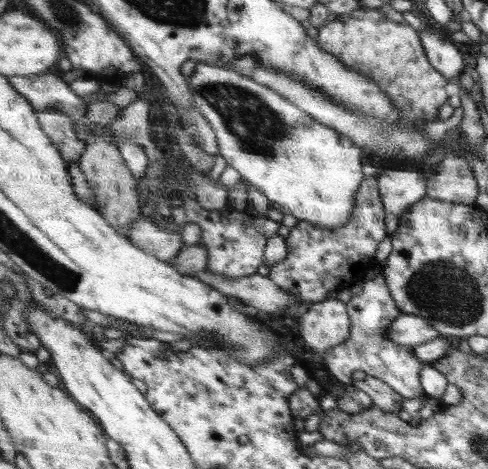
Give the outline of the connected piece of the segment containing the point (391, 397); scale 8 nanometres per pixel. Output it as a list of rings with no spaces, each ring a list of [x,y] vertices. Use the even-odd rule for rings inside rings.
[[[367,375],[364,380],[353,380],[350,384],[353,389],[365,392],[372,399],[374,406],[384,412],[398,415],[403,410],[401,407],[403,396],[400,396],[379,378]]]

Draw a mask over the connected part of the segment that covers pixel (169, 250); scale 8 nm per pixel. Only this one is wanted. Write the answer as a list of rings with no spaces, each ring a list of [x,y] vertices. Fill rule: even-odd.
[[[144,216],[131,225],[130,240],[135,241],[140,248],[147,249],[160,260],[171,262],[186,248],[181,230],[162,230]]]

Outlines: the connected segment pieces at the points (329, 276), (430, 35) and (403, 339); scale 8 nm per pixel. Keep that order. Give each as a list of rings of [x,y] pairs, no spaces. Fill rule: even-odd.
[[[369,177],[355,195],[355,207],[351,220],[340,228],[321,228],[320,225],[299,222],[291,229],[286,239],[287,255],[284,261],[272,265],[267,278],[286,294],[297,298],[295,304],[313,304],[326,300],[331,292],[350,289],[356,284],[363,284],[366,270],[374,269],[376,250],[380,240],[386,238],[384,208],[380,202],[379,180]]]
[[[420,31],[428,60],[448,80],[457,80],[464,71],[464,56],[459,47],[440,31]]]
[[[413,314],[398,316],[390,328],[390,339],[396,344],[412,347],[438,338],[440,333],[427,320]]]

